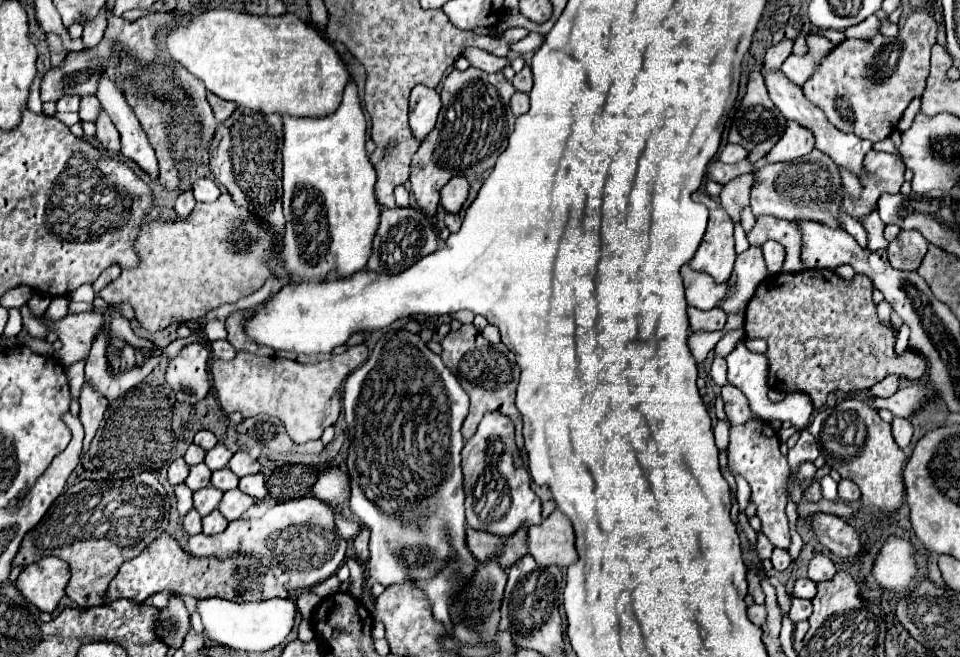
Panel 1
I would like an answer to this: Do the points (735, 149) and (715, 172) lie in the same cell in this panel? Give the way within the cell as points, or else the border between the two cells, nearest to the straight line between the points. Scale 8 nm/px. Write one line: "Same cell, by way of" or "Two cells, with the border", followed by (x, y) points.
Two cells, with the border (716, 158), (720, 160), (720, 162), (723, 162), (723, 164), (737, 164), (742, 160), (748, 159)

